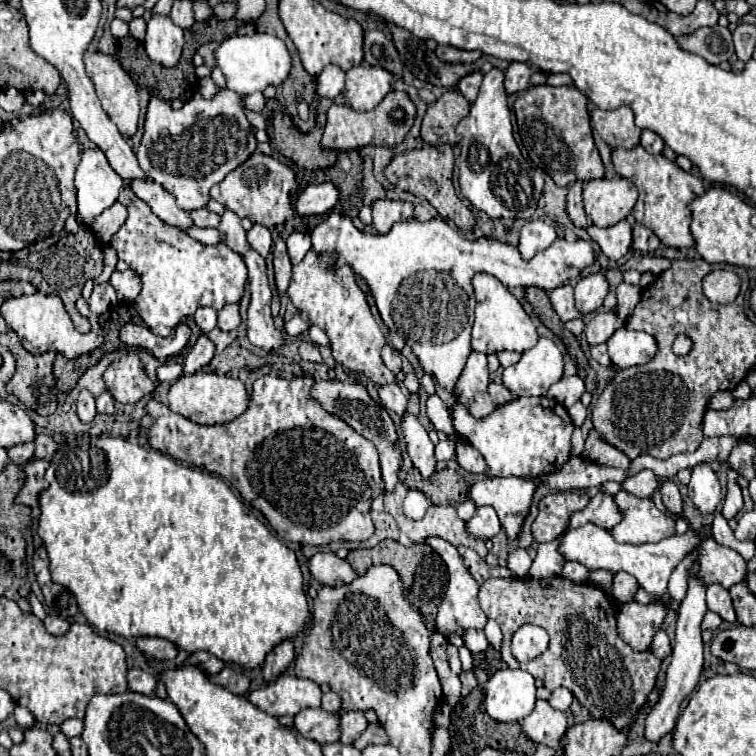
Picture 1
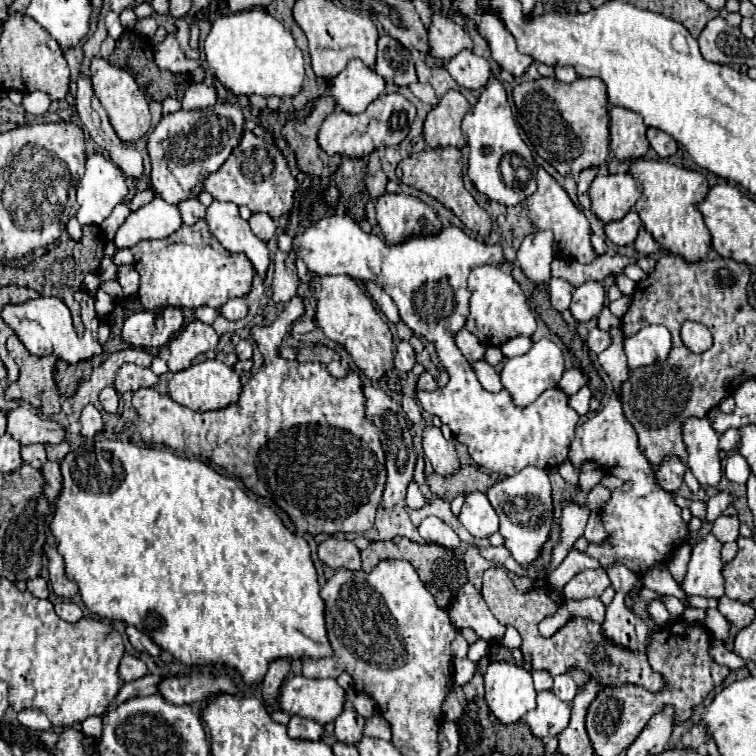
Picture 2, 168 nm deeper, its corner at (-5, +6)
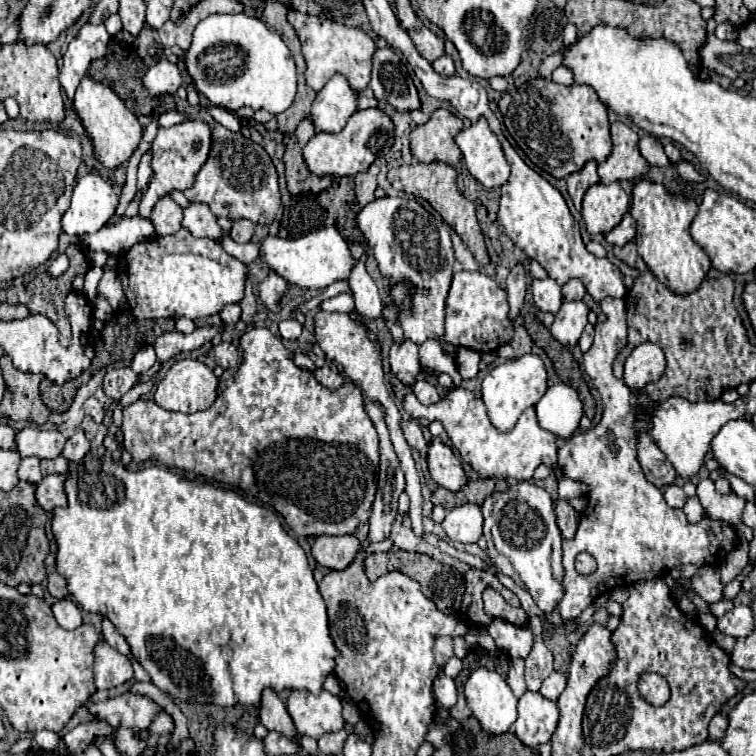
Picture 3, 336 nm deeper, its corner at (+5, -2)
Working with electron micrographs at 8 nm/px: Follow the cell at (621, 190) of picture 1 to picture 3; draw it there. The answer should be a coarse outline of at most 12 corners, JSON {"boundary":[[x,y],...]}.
{"boundary":[[594,184],[584,194],[588,234],[620,224],[630,198],[620,186]]}

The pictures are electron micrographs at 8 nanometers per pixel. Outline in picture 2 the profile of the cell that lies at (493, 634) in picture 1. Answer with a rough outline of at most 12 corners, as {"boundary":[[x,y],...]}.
{"boundary":[[506,626],[502,646],[514,650],[520,648],[518,630]]}

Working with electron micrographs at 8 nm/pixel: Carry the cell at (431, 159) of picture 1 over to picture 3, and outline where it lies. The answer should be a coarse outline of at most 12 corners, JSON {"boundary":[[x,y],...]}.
{"boundary":[[444,162],[388,172],[396,190],[424,198],[488,264],[476,210]]}

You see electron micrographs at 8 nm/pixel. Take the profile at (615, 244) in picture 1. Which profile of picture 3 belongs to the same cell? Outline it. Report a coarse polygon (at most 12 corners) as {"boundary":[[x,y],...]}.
{"boundary":[[626,212],[622,222],[606,234],[614,246],[636,236],[636,220]]}

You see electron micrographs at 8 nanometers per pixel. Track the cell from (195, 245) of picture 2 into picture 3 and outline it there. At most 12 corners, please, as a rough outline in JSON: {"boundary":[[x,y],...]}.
{"boundary":[[216,240],[134,244],[116,264],[138,320],[198,320],[242,300]]}

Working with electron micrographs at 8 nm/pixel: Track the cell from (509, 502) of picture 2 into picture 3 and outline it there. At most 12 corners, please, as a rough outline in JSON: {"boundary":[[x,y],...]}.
{"boundary":[[530,482],[482,504],[488,558],[544,614],[564,596],[550,494]]}

